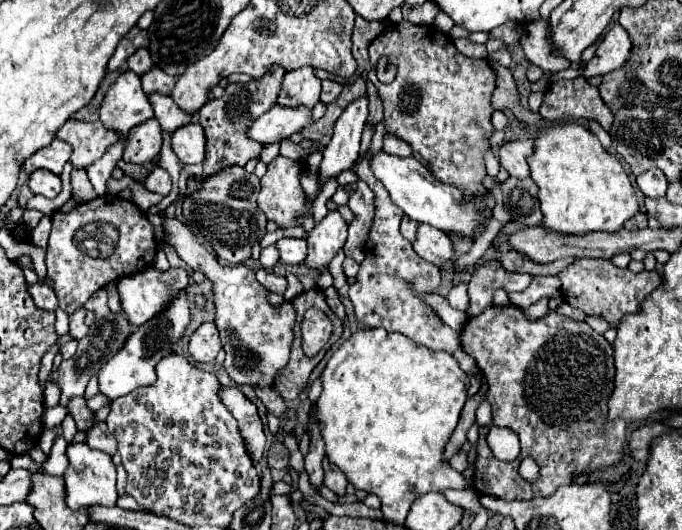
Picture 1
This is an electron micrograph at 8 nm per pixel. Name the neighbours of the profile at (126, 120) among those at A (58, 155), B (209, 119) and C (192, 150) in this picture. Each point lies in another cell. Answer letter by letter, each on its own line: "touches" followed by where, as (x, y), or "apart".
A: apart
B: apart
C: apart

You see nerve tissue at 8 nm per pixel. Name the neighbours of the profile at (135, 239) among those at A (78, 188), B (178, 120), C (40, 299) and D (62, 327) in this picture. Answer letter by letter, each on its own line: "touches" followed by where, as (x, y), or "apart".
A: touches (89, 201)
B: apart
C: touches (56, 295)
D: touches (63, 310)

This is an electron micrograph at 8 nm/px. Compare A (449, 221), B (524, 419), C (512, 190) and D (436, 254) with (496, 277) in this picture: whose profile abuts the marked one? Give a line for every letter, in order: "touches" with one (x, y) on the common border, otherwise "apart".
A: apart
B: touches (481, 313)
C: apart
D: apart

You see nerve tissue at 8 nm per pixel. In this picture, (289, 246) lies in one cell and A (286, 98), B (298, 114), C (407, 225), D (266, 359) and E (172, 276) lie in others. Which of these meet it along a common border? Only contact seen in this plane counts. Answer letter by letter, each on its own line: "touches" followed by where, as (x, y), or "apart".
A: apart
B: apart
C: apart
D: apart
E: apart

